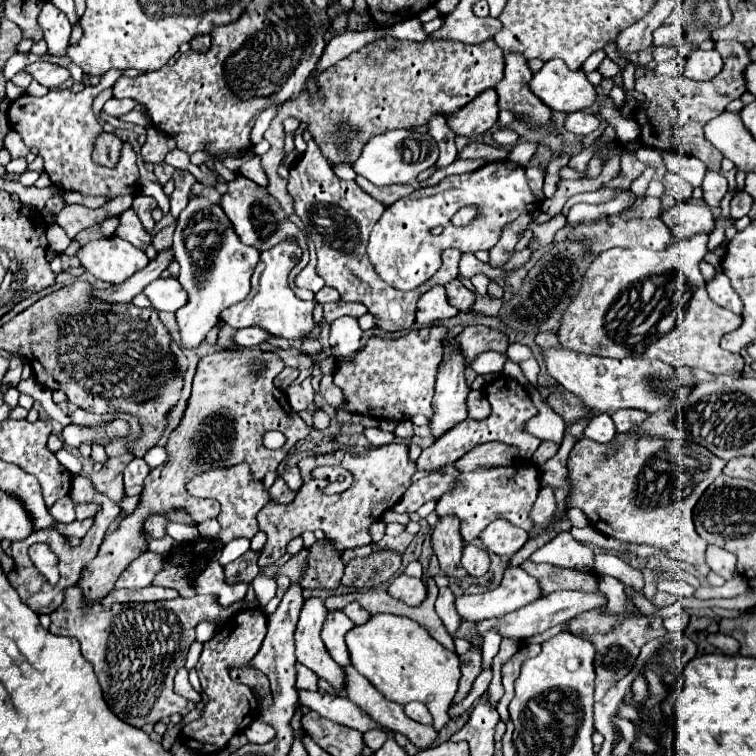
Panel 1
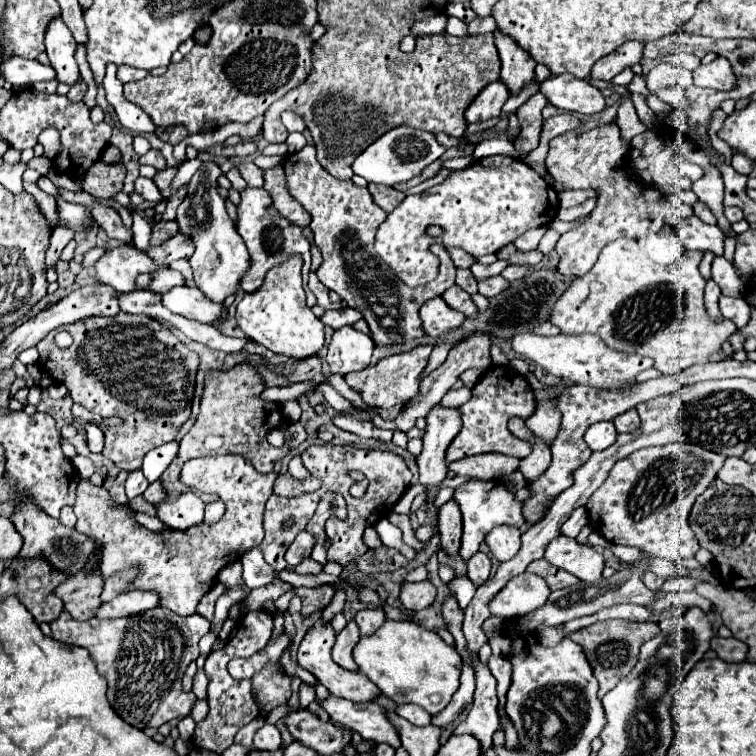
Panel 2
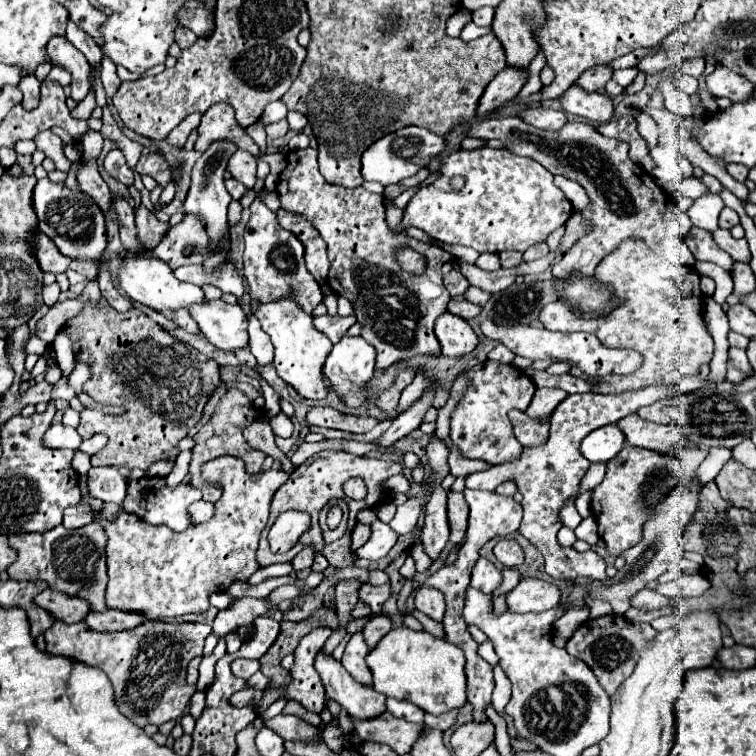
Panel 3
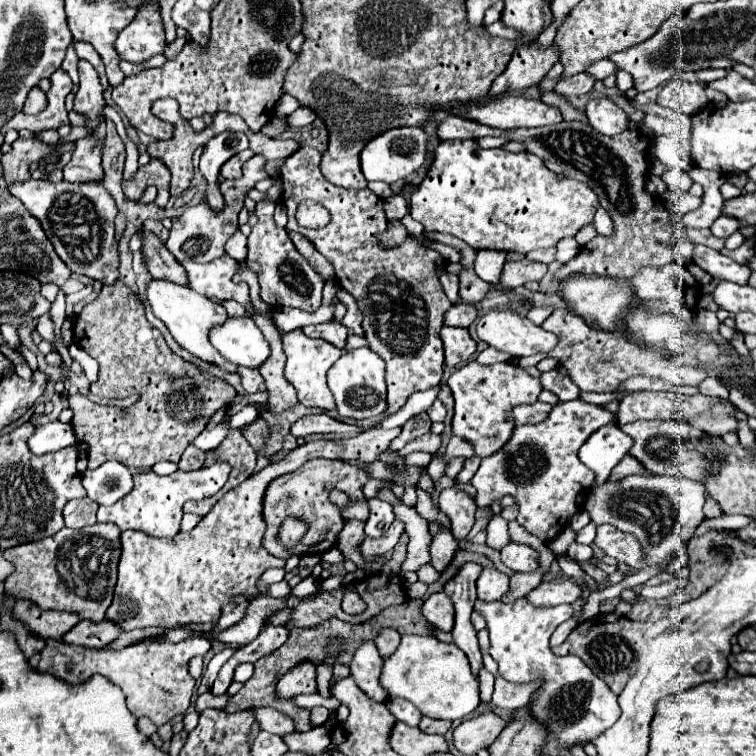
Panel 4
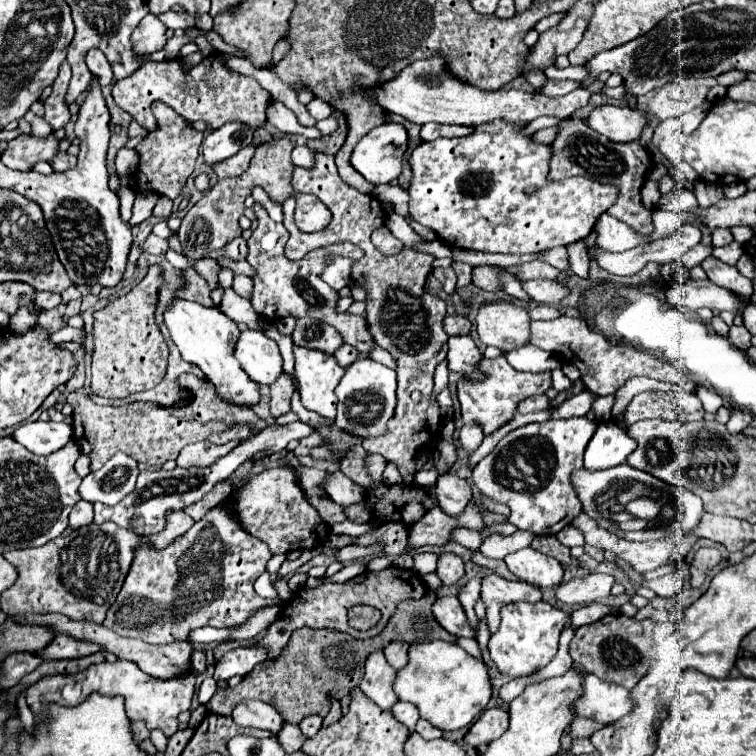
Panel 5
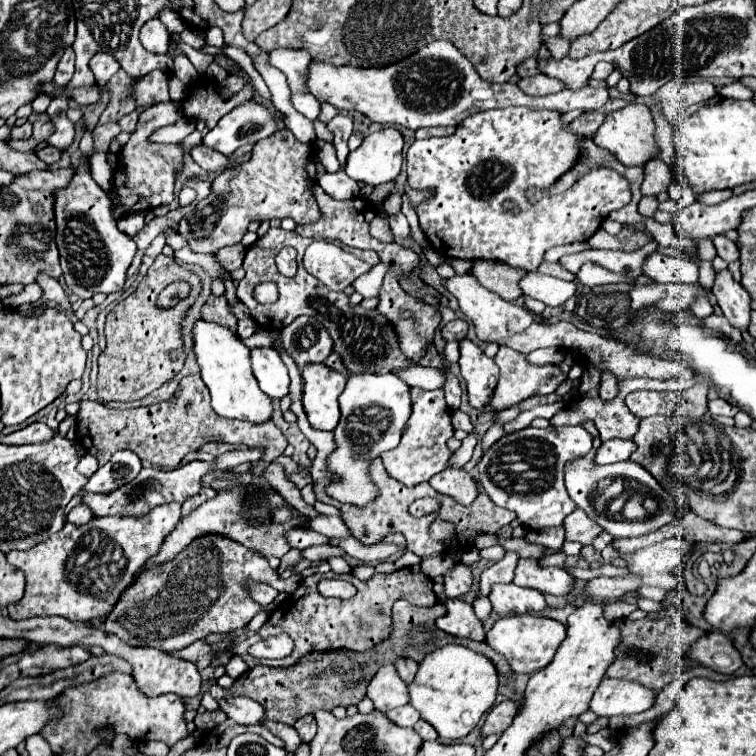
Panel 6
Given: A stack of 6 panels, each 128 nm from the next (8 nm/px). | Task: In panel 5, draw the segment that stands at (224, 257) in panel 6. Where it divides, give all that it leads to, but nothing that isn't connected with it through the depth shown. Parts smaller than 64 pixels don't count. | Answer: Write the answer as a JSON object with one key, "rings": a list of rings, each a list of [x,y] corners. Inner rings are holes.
{"rings":[[[220,258],[218,260],[222,266],[226,266],[226,268],[230,268],[236,276],[238,274],[244,274],[244,276],[248,276],[248,278],[254,278],[254,274],[252,274],[252,266],[246,262],[246,260],[242,260],[242,262],[234,262],[234,260],[228,260],[228,258]]]}

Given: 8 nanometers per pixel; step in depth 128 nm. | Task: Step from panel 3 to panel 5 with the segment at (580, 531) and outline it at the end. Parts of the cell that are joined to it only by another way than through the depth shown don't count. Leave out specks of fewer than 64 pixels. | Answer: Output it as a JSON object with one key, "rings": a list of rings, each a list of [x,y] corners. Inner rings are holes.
{"rings":[[[574,526],[564,528],[564,532],[558,532],[556,538],[558,538],[564,546],[568,546],[568,548],[572,548],[572,546],[582,546],[582,544],[584,544],[584,534],[582,534],[578,528],[574,528]]]}

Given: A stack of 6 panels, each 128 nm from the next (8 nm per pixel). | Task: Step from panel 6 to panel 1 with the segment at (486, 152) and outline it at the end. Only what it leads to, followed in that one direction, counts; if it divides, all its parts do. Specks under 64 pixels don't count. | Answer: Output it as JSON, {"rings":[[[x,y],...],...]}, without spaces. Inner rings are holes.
{"rings":[[[510,160],[486,164],[476,172],[446,176],[434,188],[438,188],[438,192],[432,188],[422,188],[418,194],[390,204],[370,232],[366,256],[376,274],[392,288],[414,290],[432,278],[442,264],[440,254],[446,248],[458,248],[460,252],[472,254],[476,250],[490,250],[498,242],[500,232],[508,220],[514,220],[520,216],[520,212],[532,212],[536,208],[536,198],[528,188],[524,168]],[[470,204],[478,206],[478,220],[474,220],[470,226],[454,228],[450,218],[456,214],[456,210]],[[436,226],[442,226],[442,234],[438,236],[432,234],[432,228]]]}

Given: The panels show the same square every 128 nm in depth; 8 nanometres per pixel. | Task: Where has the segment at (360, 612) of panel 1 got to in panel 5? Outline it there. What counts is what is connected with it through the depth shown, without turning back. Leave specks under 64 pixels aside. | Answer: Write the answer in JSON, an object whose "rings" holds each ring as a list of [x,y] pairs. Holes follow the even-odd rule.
{"rings":[[[390,642],[386,648],[384,648],[384,656],[388,660],[388,664],[396,670],[400,670],[406,662],[408,662],[408,656],[406,656],[406,650],[408,650],[408,644],[406,642]]]}

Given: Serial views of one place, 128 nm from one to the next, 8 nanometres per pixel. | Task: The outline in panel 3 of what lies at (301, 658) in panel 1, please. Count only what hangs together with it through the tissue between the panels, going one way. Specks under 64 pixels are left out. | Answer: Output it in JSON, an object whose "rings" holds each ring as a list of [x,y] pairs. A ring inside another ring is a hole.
{"rings":[[[320,650],[314,658],[314,668],[326,688],[326,698],[336,700],[350,716],[368,718],[378,716],[386,710],[386,696],[376,692],[372,686],[356,682],[344,666],[330,654]]]}

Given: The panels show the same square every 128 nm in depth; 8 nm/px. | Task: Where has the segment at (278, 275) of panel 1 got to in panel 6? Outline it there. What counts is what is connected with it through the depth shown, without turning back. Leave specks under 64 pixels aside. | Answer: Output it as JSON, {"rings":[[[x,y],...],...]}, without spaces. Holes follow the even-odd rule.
{"rings":[[[306,364],[304,378],[304,412],[310,424],[318,430],[334,430],[340,418],[338,396],[344,390],[346,376],[326,364]]]}

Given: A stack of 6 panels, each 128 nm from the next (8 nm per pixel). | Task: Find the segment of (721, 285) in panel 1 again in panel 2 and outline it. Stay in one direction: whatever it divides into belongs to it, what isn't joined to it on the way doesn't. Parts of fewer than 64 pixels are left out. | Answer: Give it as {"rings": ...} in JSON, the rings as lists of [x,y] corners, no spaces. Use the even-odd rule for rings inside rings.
{"rings":[[[720,296],[720,312],[724,318],[730,318],[738,328],[742,328],[748,320],[750,320],[750,306],[748,302],[740,296],[740,298],[732,298],[732,296]]]}

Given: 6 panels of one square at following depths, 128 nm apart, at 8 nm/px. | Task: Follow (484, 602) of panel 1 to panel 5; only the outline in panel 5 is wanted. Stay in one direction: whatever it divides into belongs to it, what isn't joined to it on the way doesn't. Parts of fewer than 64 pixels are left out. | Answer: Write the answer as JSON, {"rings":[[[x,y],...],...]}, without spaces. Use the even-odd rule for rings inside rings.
{"rings":[[[588,574],[586,578],[574,578],[570,582],[558,584],[556,600],[562,604],[600,602],[610,594],[614,582],[616,580],[610,574]]]}

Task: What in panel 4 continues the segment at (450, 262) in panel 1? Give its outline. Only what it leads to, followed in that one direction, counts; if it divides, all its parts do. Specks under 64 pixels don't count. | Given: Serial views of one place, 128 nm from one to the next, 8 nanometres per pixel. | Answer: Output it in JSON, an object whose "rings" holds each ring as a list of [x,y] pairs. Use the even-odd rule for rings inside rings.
{"rings":[[[300,146],[300,150],[296,150],[282,166],[282,204],[288,210],[288,230],[310,238],[318,252],[332,262],[338,286],[356,298],[356,304],[364,314],[362,328],[368,346],[386,362],[390,406],[386,414],[392,414],[404,406],[412,392],[428,390],[440,382],[444,346],[438,332],[444,324],[446,310],[452,306],[440,286],[440,274],[446,270],[446,260],[440,252],[424,246],[412,236],[400,246],[384,248],[378,240],[388,222],[384,200],[368,188],[346,190],[328,184],[318,168],[320,156],[322,154],[316,148]],[[304,200],[314,200],[330,212],[332,218],[328,226],[304,228],[296,222],[296,208]]]}

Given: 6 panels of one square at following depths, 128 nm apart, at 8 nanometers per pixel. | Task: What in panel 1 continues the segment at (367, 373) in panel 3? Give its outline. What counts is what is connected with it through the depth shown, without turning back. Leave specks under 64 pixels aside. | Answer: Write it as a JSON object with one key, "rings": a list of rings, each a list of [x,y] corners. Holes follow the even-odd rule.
{"rings":[[[342,316],[334,320],[330,328],[330,346],[332,346],[334,358],[340,358],[340,356],[348,358],[356,350],[360,350],[362,348],[360,338],[362,338],[362,330],[358,326],[358,318]]]}

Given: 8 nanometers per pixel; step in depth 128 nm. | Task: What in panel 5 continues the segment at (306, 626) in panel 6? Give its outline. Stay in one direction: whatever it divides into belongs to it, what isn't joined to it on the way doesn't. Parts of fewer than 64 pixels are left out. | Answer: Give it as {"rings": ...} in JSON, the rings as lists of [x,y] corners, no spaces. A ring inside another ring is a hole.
{"rings":[[[390,566],[390,568],[386,568],[382,572],[362,572],[360,576],[352,578],[352,580],[348,580],[344,584],[336,584],[336,582],[326,580],[314,590],[300,588],[294,594],[294,598],[288,604],[284,604],[280,618],[270,624],[266,636],[260,640],[260,644],[268,644],[268,658],[276,658],[280,654],[280,650],[284,648],[284,644],[288,642],[290,634],[296,628],[302,628],[302,626],[308,626],[308,628],[336,628],[336,630],[352,634],[354,638],[372,638],[372,636],[380,634],[380,630],[388,622],[388,618],[394,614],[398,602],[402,602],[406,598],[422,598],[424,592],[426,592],[426,586],[420,582],[416,572],[412,572],[412,570],[402,572],[402,568],[396,568],[396,566]],[[354,604],[368,604],[368,606],[378,608],[382,612],[380,622],[374,628],[366,630],[366,632],[352,628],[348,624],[346,610],[350,606],[354,606]]]}

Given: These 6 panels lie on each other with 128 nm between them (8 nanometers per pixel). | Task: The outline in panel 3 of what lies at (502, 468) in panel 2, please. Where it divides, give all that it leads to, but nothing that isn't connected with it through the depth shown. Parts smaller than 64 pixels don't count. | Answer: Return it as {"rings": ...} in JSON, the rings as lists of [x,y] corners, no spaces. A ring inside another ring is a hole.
{"rings":[[[456,448],[450,454],[448,464],[450,464],[450,474],[454,474],[456,478],[466,476],[466,474],[474,474],[474,472],[482,472],[482,470],[488,470],[492,466],[492,464],[486,464],[484,460],[464,460],[464,458],[456,456]]]}

